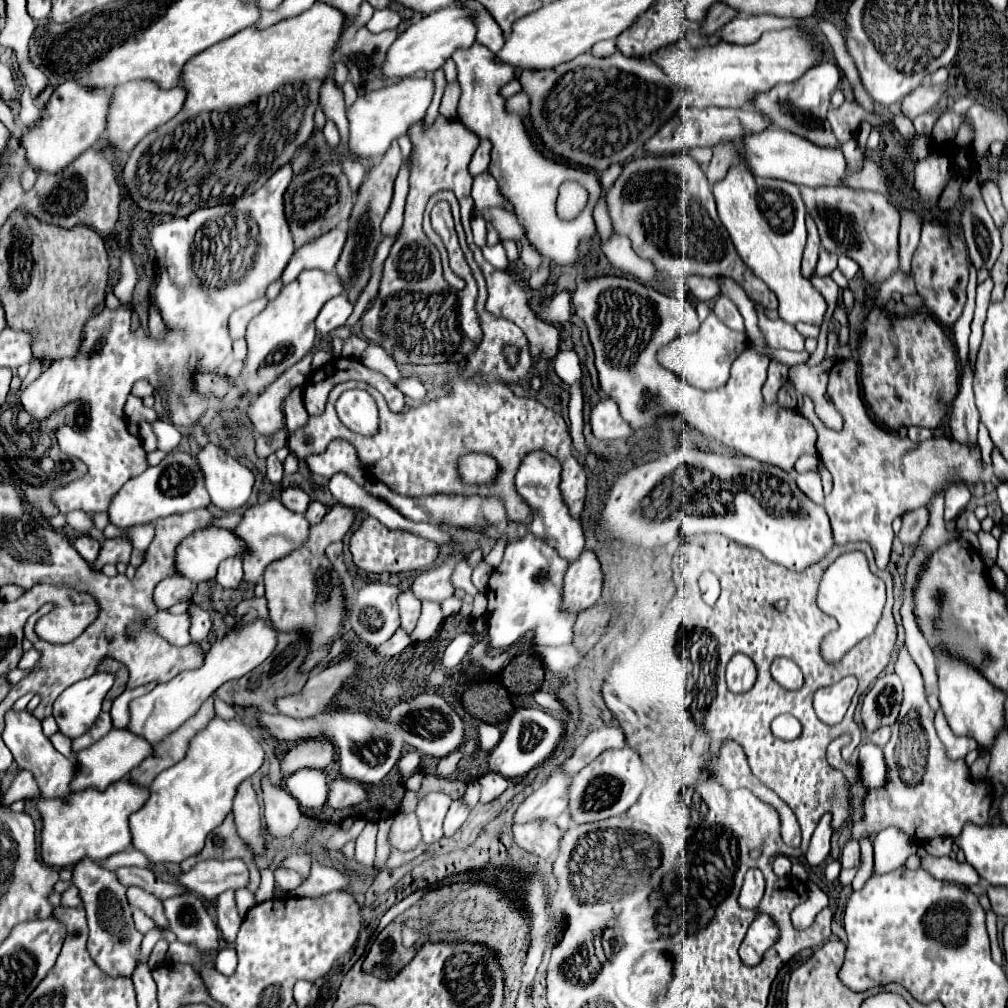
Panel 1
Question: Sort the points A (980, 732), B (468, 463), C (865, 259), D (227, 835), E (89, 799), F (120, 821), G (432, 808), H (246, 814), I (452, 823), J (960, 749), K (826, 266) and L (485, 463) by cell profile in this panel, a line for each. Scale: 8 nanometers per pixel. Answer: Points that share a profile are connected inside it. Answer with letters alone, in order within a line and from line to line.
A
B L
C
D
E F
G
H
I
J
K

